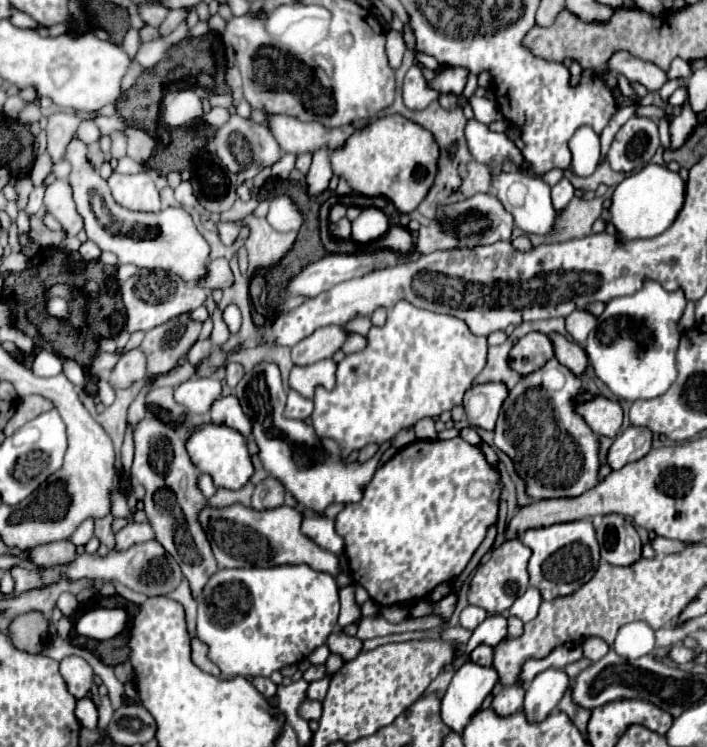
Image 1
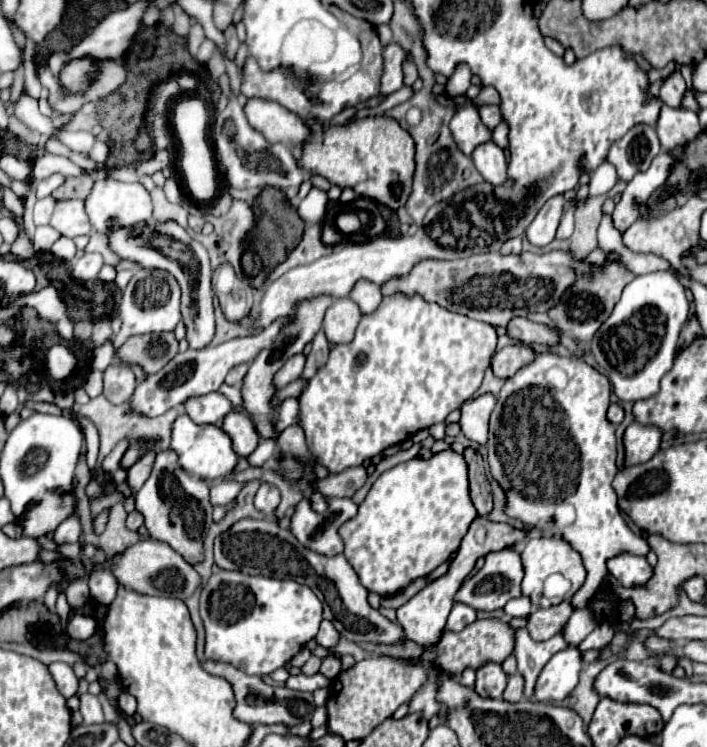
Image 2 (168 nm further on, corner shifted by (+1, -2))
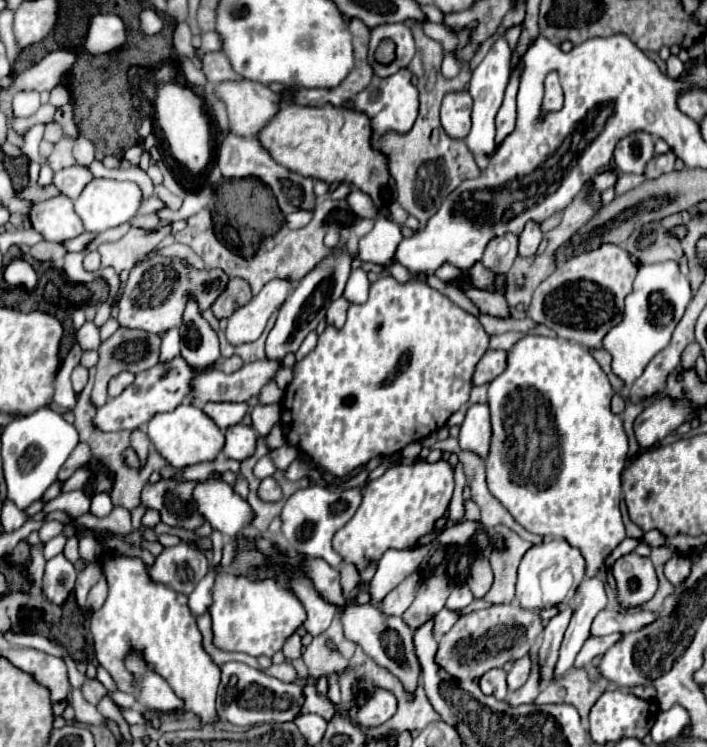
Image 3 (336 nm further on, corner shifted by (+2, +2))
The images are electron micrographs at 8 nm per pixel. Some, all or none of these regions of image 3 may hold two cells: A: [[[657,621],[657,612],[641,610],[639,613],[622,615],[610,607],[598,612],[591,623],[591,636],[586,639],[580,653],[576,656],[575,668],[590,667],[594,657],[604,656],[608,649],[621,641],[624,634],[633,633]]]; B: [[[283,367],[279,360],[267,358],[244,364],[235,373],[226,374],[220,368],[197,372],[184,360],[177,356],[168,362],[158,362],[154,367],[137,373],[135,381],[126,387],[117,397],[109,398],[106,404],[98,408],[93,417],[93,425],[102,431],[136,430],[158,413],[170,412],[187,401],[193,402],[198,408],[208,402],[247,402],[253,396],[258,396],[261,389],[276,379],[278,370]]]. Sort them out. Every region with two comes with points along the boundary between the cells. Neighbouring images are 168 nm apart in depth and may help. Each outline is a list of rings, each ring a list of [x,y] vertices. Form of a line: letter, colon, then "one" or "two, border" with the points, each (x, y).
A: two, border (624, 633), (617, 631), (591, 636)
B: two, border (199, 372), (191, 382), (191, 391), (188, 394), (189, 400)

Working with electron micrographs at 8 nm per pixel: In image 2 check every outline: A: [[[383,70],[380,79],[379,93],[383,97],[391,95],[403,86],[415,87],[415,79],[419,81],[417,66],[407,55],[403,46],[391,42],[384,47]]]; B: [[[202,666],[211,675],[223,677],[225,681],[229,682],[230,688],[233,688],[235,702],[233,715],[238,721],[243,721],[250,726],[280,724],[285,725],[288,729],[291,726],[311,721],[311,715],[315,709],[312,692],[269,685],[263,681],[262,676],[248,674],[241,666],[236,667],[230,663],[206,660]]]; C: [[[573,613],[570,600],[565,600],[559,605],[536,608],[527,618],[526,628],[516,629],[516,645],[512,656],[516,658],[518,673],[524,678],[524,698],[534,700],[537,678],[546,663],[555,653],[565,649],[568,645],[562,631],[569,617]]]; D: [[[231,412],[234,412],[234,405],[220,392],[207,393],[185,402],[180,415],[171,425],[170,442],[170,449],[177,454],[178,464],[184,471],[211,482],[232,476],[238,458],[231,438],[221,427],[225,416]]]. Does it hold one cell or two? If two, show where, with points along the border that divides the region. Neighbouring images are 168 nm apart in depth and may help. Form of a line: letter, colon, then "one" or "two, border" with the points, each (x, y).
A: two, border (408, 56), (401, 64), (404, 85)
B: one
C: two, border (526, 628), (528, 634), (537, 641), (546, 640), (558, 632), (561, 633)
D: two, border (182, 411), (198, 423), (217, 424), (220, 426)

